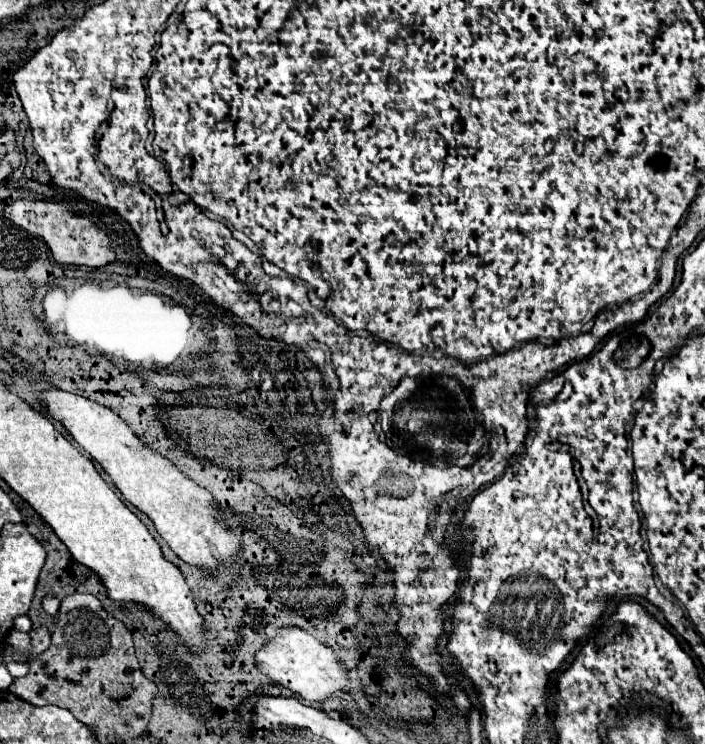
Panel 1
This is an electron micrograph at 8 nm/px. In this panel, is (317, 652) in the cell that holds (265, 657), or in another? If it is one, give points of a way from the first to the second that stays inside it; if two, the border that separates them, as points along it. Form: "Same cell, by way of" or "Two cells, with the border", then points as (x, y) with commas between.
Same cell, by way of (291, 655)

